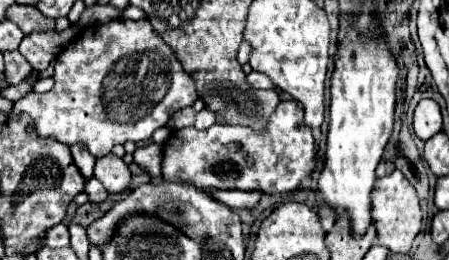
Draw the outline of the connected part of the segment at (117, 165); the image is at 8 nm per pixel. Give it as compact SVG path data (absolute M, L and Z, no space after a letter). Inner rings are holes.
M112 153L96 159L94 177L108 189L108 193L122 193L124 189L130 187L132 181L128 165Z

